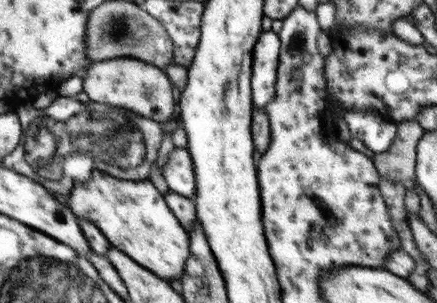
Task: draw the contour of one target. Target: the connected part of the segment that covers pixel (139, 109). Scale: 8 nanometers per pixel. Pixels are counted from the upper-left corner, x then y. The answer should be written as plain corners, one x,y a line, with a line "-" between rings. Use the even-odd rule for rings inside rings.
118,57
93,62
83,78
83,90
93,102
133,111
135,115
157,123
172,120
177,106
178,94
165,72
135,58

